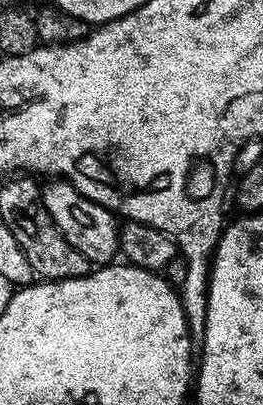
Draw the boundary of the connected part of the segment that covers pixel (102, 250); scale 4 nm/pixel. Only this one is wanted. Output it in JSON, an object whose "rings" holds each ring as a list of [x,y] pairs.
{"rings":[[[49,179],[46,182],[46,185],[40,186],[41,202],[43,207],[47,207],[51,219],[55,219],[55,227],[63,231],[63,239],[67,239],[67,243],[71,243],[71,247],[75,247],[75,251],[79,251],[79,255],[83,255],[90,266],[104,267],[114,264],[118,260],[121,247],[119,221],[114,213],[87,199],[71,181]]]}

